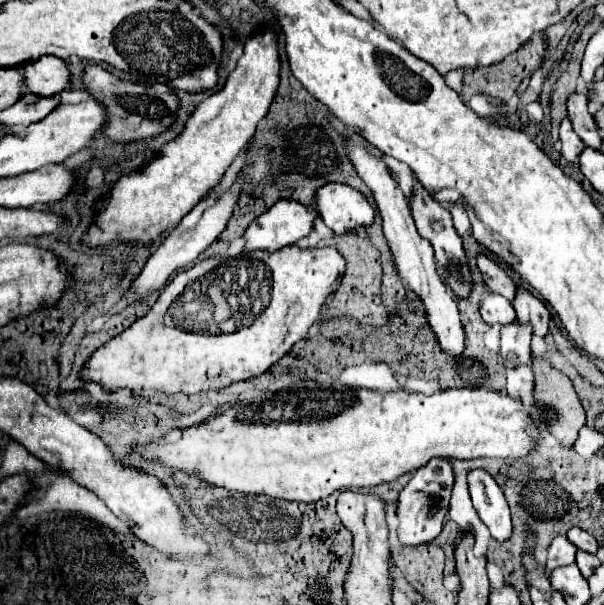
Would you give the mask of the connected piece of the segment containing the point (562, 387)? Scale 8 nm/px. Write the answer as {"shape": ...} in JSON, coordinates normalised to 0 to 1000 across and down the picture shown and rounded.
{"shape":[[[882,590],[886,617],[886,663],[902,663],[922,676],[922,696],[909,702],[909,712],[935,736],[949,736],[959,709],[969,702],[969,679],[945,636],[945,626],[916,610],[902,593]]]}

